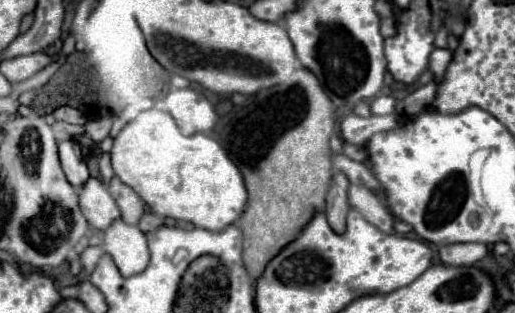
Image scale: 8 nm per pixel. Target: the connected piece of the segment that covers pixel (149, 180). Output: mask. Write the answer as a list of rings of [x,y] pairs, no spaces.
[[[160,109],[142,111],[114,137],[112,149],[110,149],[110,161],[112,161],[114,175],[124,185],[132,187],[152,213],[162,215],[162,217],[182,219],[202,229],[220,231],[226,225],[234,223],[246,205],[246,189],[244,189],[242,173],[230,161],[226,151],[212,137],[204,133],[196,133],[190,137],[182,135],[174,119]]]

